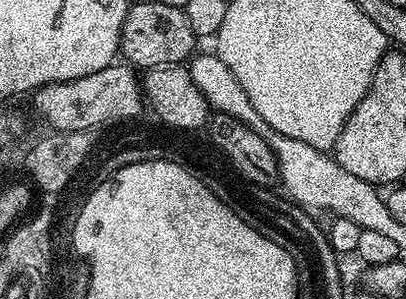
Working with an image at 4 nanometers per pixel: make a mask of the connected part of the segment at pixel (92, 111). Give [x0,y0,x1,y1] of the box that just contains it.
[30,65,145,132]

